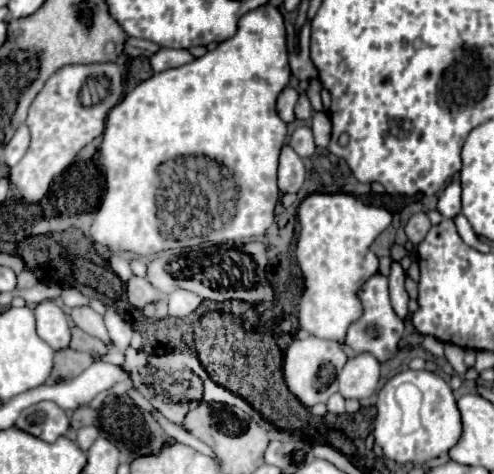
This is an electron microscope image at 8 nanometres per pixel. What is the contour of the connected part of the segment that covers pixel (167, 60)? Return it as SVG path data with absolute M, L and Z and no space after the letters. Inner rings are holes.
M161 48L149 58L151 68L155 72L161 72L161 70L167 70L173 66L181 66L181 64L191 62L191 60L193 60L193 56L187 50L169 50L169 48Z

